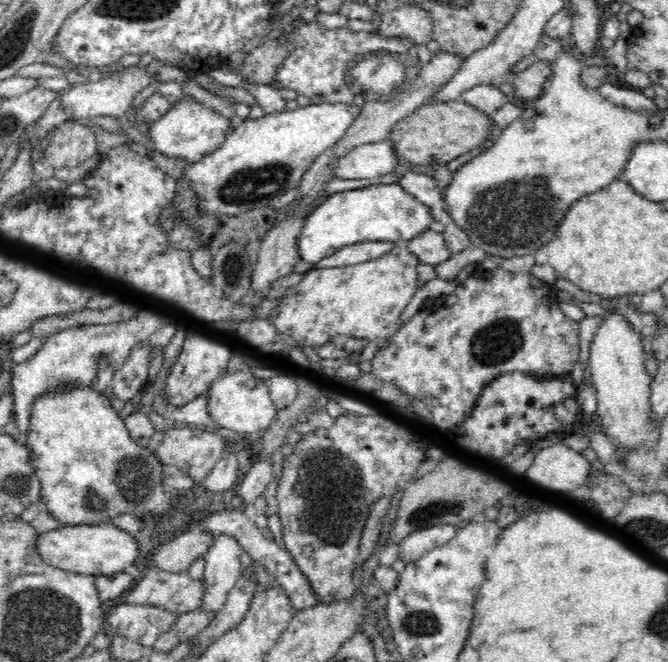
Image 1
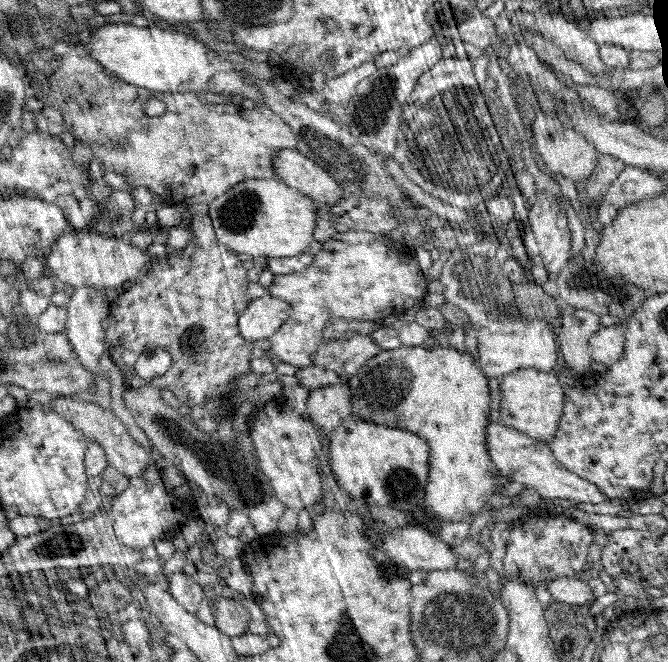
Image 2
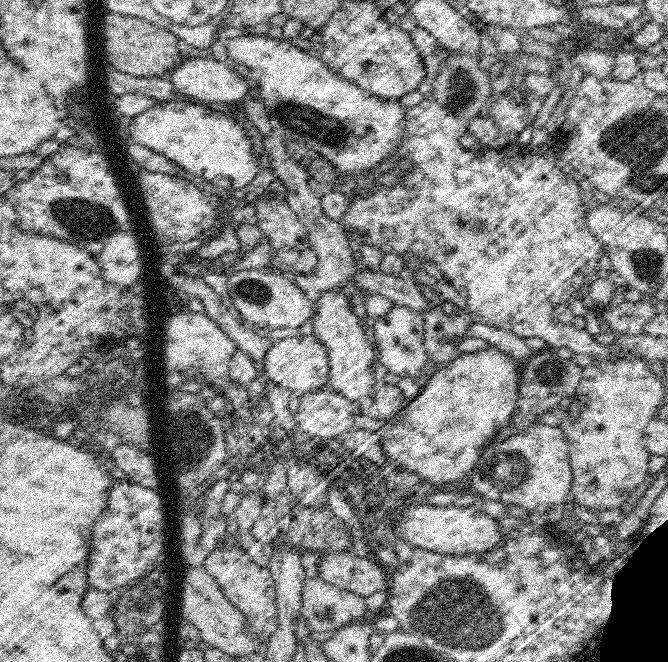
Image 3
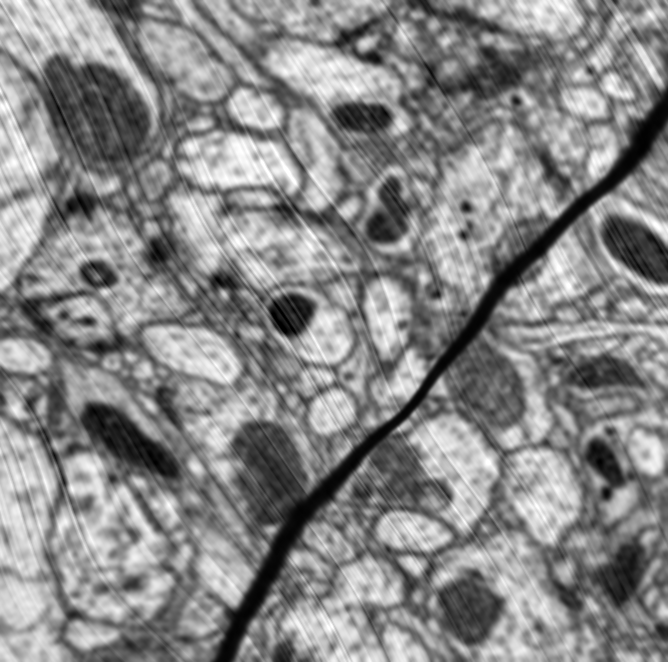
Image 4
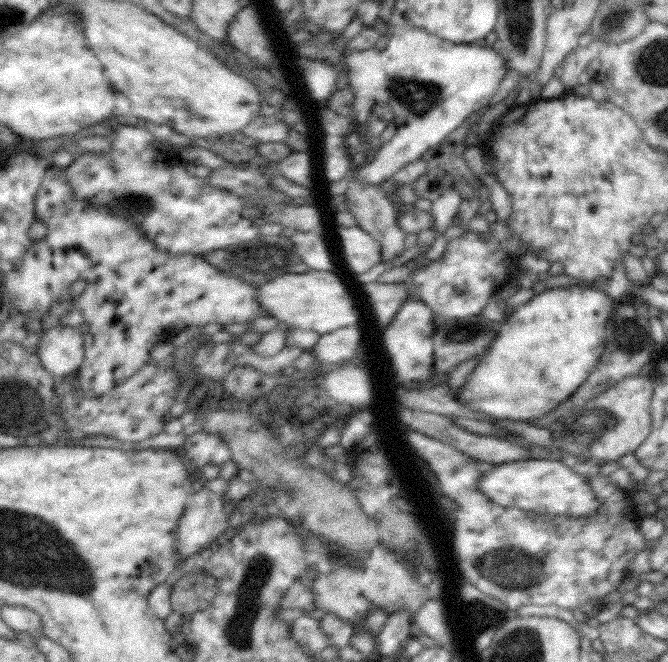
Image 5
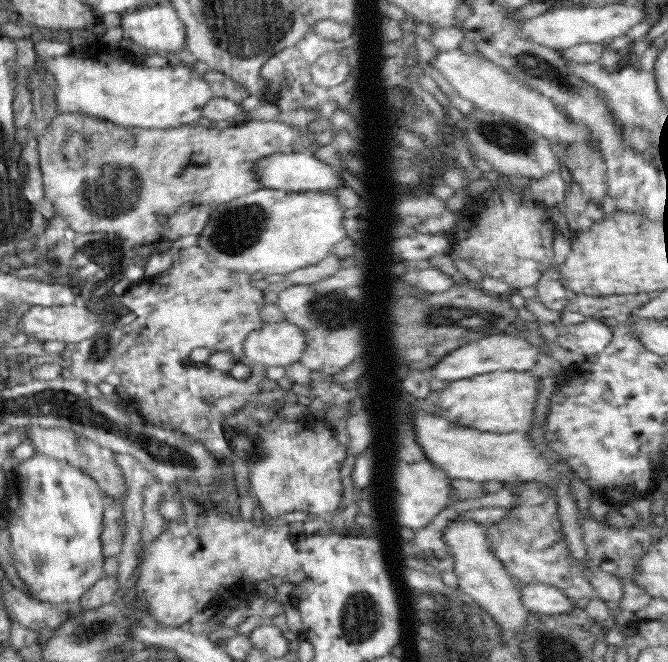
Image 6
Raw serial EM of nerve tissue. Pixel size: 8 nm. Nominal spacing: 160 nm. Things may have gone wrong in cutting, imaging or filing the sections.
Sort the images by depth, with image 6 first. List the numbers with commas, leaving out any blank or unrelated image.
6, 2, 4, 1, 3, 5

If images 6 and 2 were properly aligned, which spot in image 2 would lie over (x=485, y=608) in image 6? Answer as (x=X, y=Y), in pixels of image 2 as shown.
(x=505, y=601)

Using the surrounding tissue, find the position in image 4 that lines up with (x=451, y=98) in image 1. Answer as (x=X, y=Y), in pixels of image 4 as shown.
(x=199, y=33)

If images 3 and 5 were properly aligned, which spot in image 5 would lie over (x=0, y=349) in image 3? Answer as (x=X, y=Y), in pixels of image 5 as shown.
(x=54, y=371)

